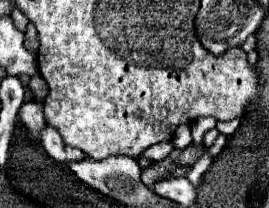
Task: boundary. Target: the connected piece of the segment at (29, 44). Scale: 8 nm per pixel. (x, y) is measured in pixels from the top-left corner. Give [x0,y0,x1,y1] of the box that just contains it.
[24,22,39,54]

